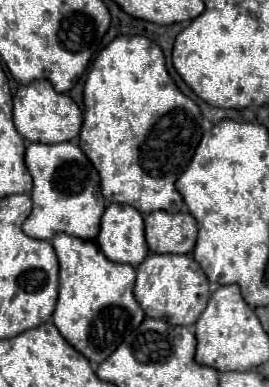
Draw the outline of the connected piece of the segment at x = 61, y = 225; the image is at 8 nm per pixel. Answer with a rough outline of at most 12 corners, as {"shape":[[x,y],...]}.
{"shape":[[70,141],[30,143],[28,237],[96,239],[106,203]]}

